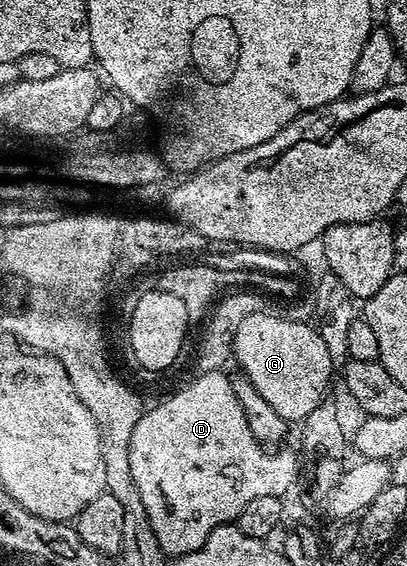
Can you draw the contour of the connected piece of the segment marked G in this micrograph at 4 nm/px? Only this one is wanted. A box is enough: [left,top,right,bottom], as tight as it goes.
[234,312,334,422]

